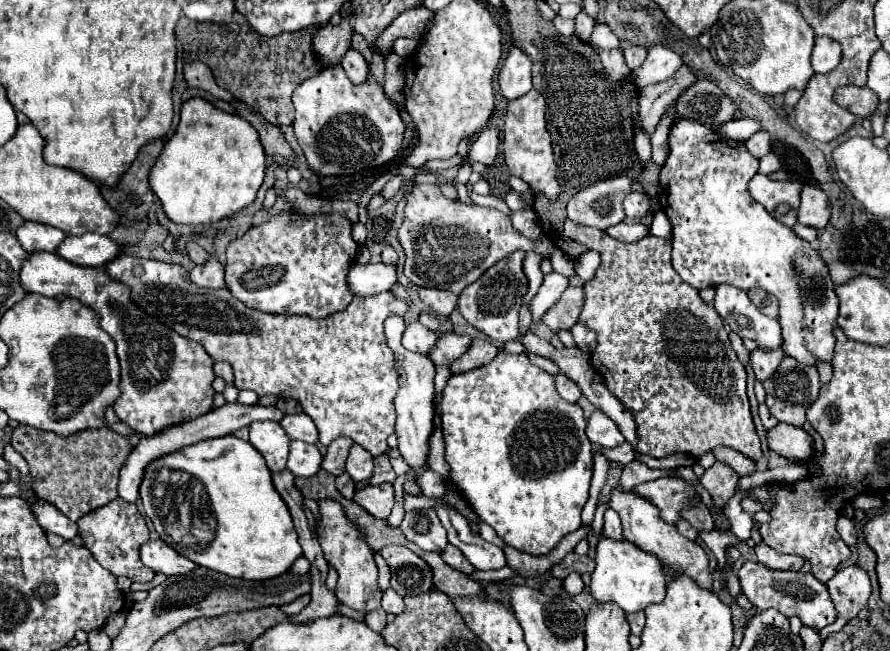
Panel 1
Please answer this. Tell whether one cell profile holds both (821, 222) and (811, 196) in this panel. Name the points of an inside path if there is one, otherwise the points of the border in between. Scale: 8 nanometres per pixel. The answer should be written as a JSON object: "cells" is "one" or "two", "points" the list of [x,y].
{"cells":"one","points":[[818,204]]}

